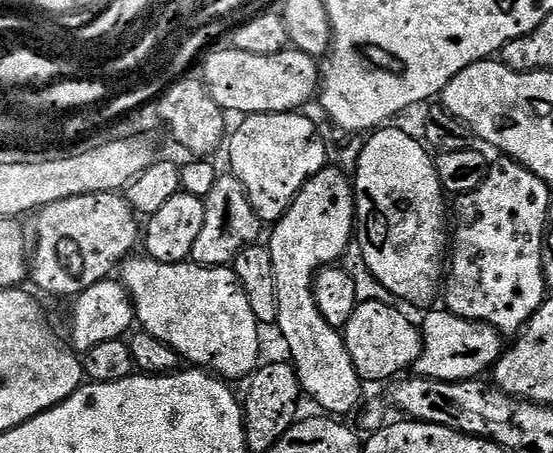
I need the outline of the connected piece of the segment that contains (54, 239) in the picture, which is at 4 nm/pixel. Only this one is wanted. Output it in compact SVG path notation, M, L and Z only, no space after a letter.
M102 191L98 195L75 195L66 201L54 201L54 205L40 208L35 219L36 252L30 255L30 279L36 282L37 292L45 291L48 295L75 297L90 289L90 285L109 278L122 261L133 254L132 246L138 243L142 235L141 224L140 227L136 224L136 212L123 194L114 191Z

